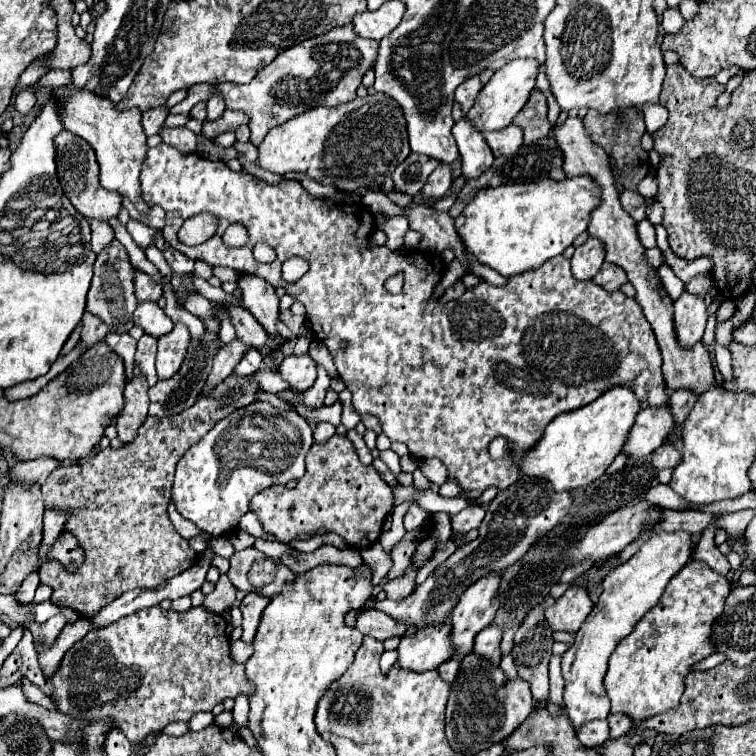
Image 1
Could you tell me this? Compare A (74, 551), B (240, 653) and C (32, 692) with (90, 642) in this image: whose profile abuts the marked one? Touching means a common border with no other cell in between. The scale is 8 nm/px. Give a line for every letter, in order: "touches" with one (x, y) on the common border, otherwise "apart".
A: apart
B: touches (232, 657)
C: touches (53, 702)

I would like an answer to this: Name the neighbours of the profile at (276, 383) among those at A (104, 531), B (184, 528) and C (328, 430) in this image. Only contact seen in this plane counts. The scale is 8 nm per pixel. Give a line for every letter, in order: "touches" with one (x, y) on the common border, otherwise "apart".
A: touches (253, 382)
B: apart
C: apart

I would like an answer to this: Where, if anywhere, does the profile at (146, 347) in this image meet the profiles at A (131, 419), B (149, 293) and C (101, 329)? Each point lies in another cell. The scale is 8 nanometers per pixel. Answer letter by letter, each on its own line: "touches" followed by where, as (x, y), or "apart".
A: touches (146, 379)
B: apart
C: apart

